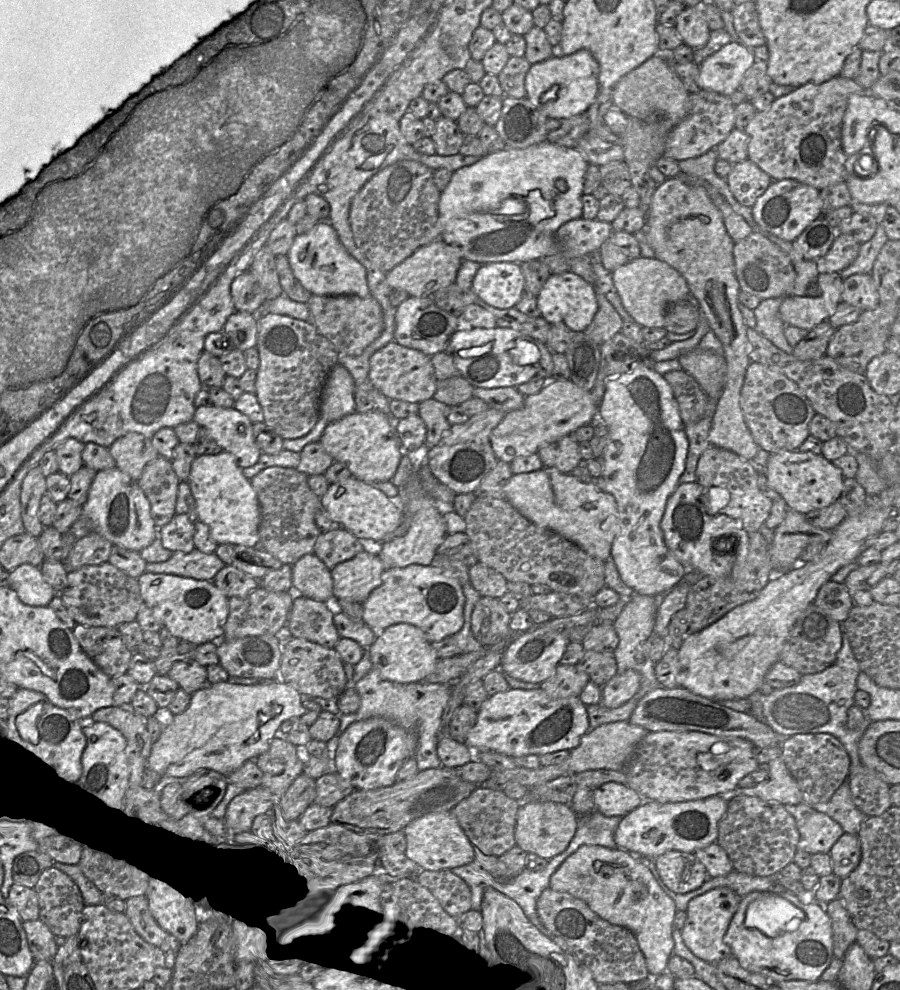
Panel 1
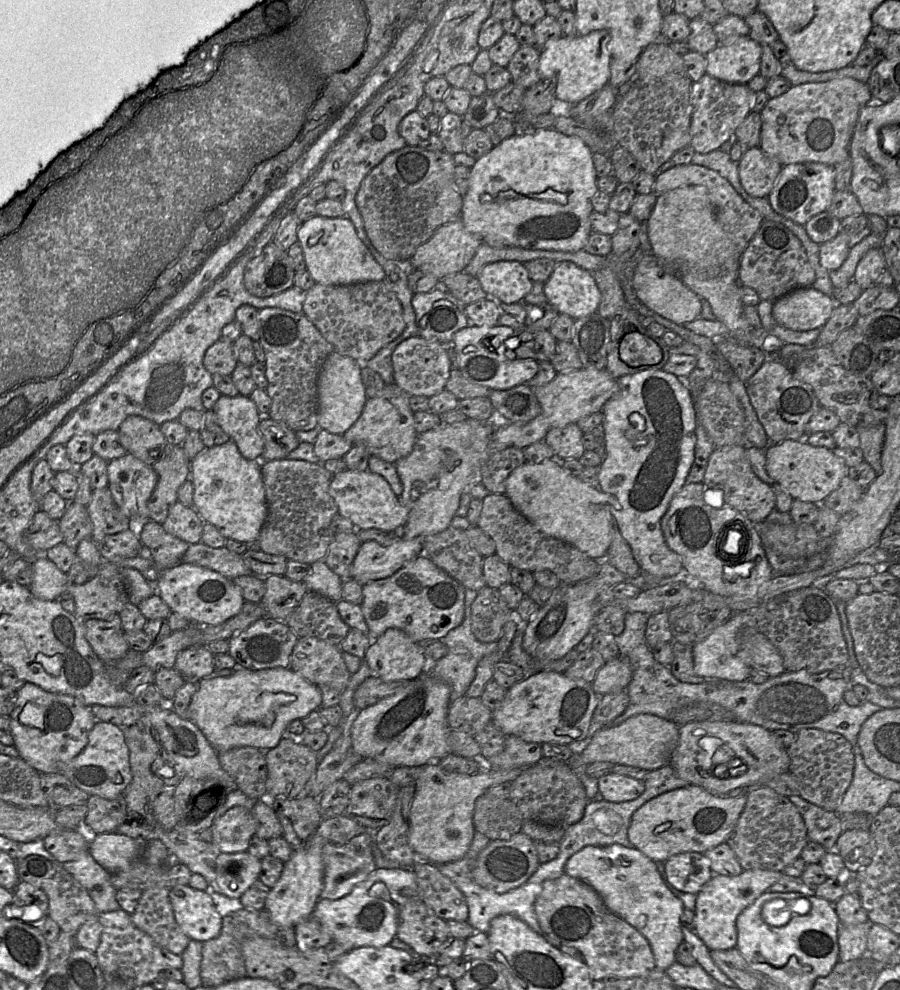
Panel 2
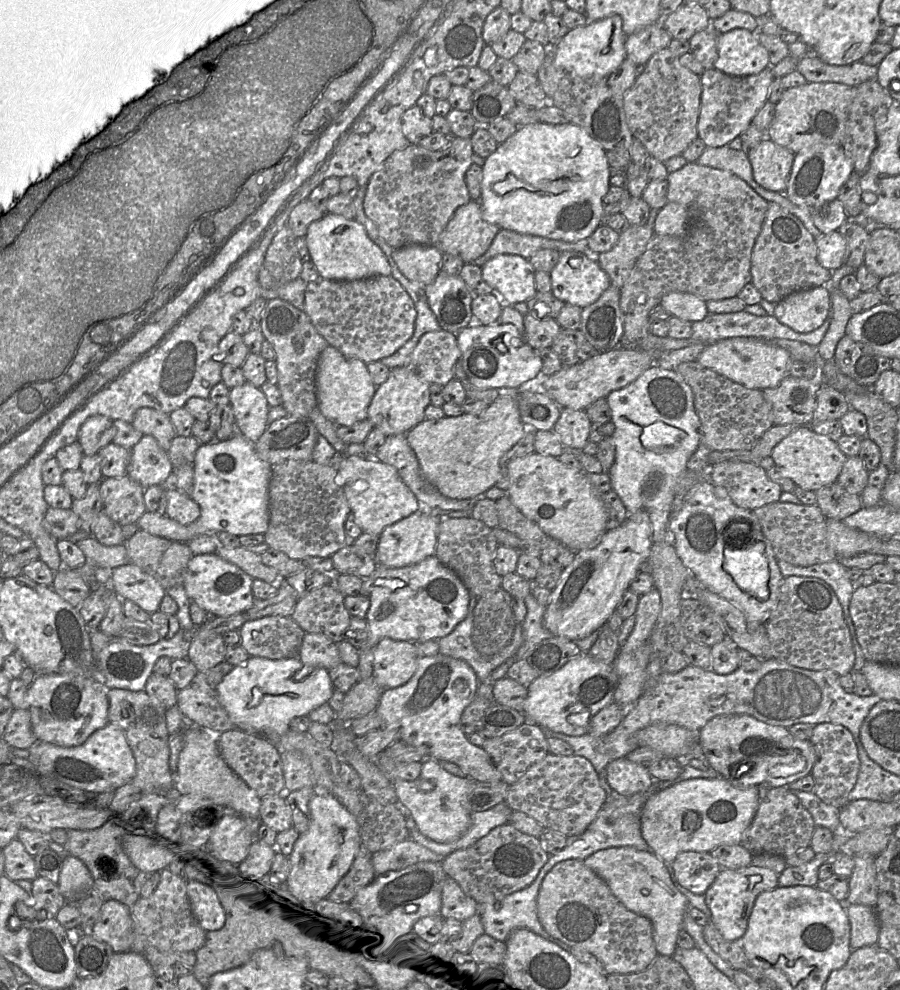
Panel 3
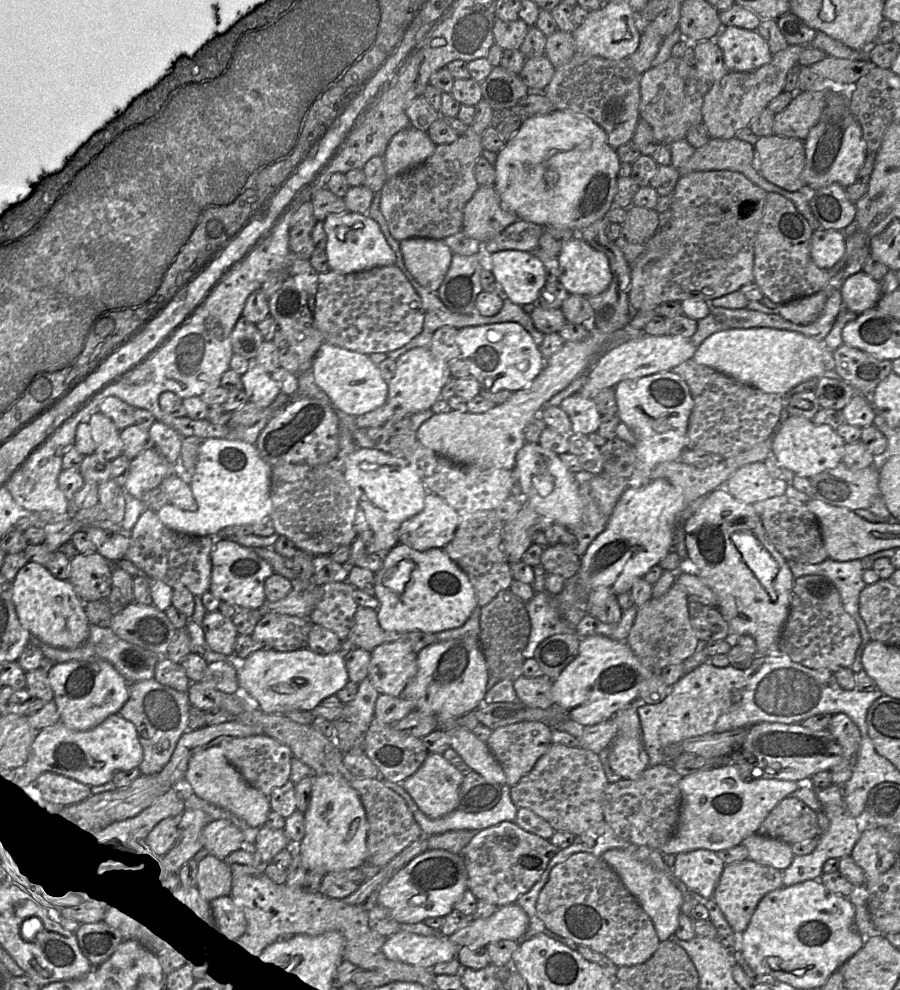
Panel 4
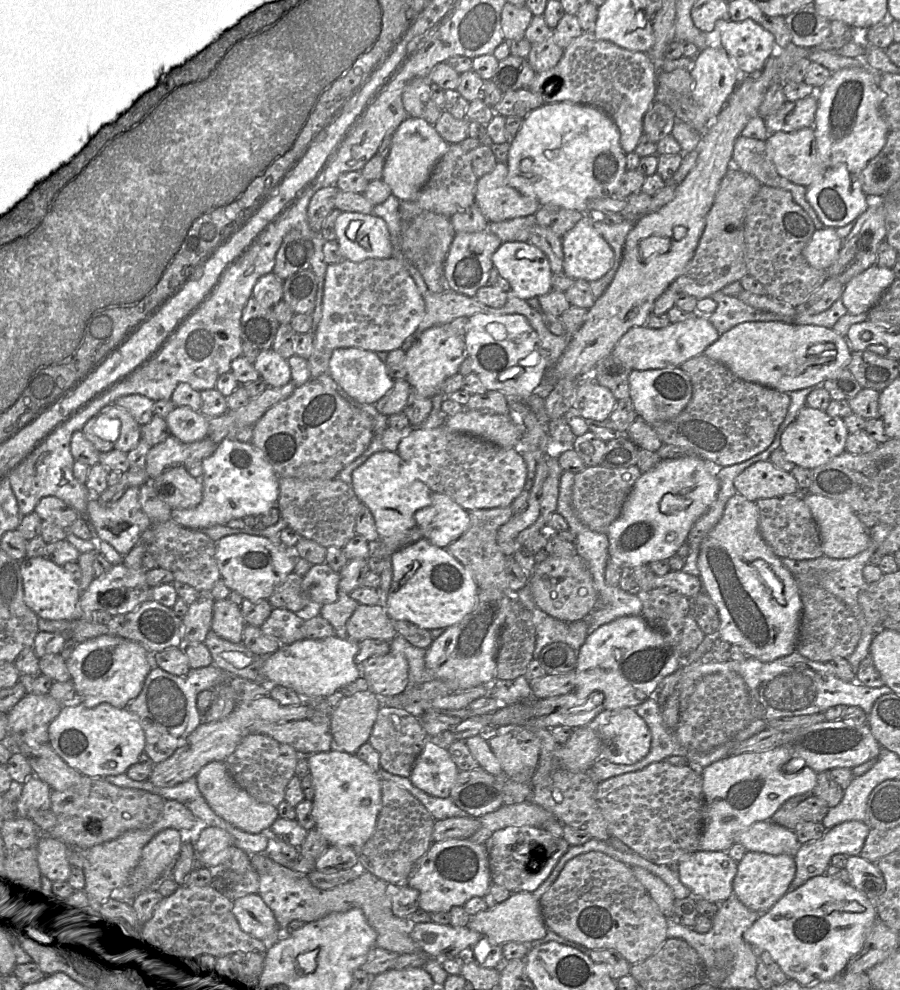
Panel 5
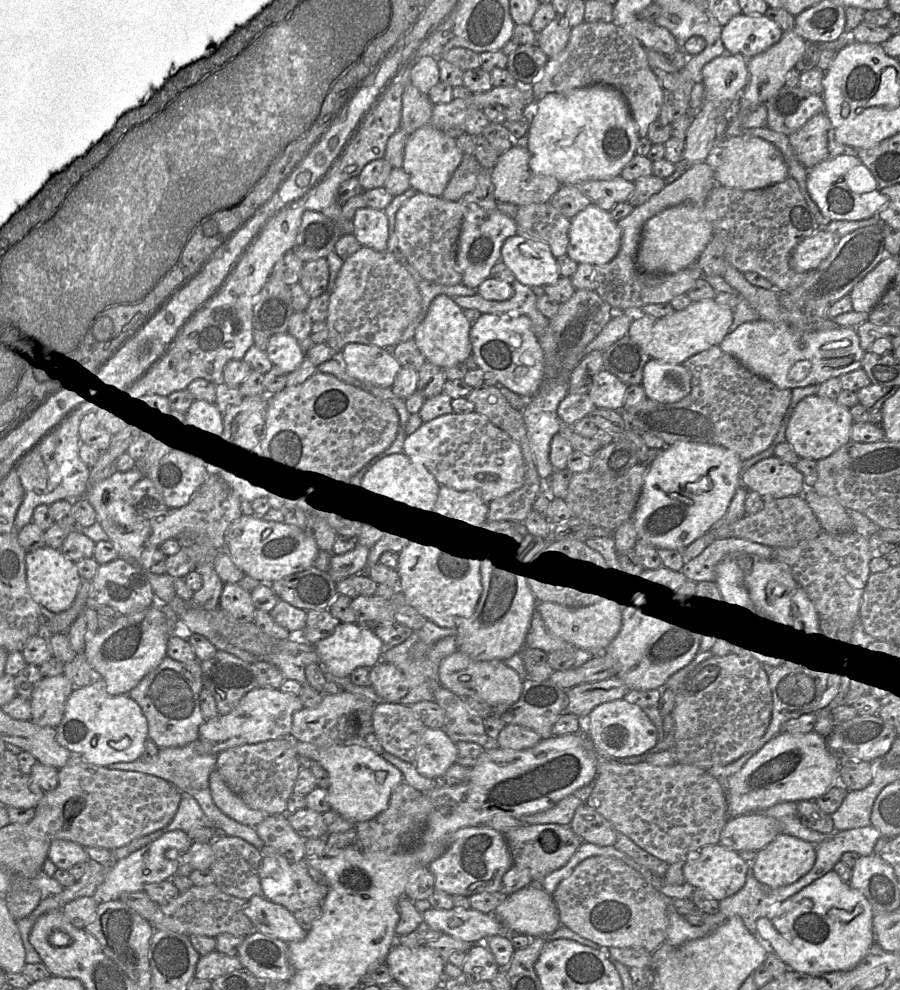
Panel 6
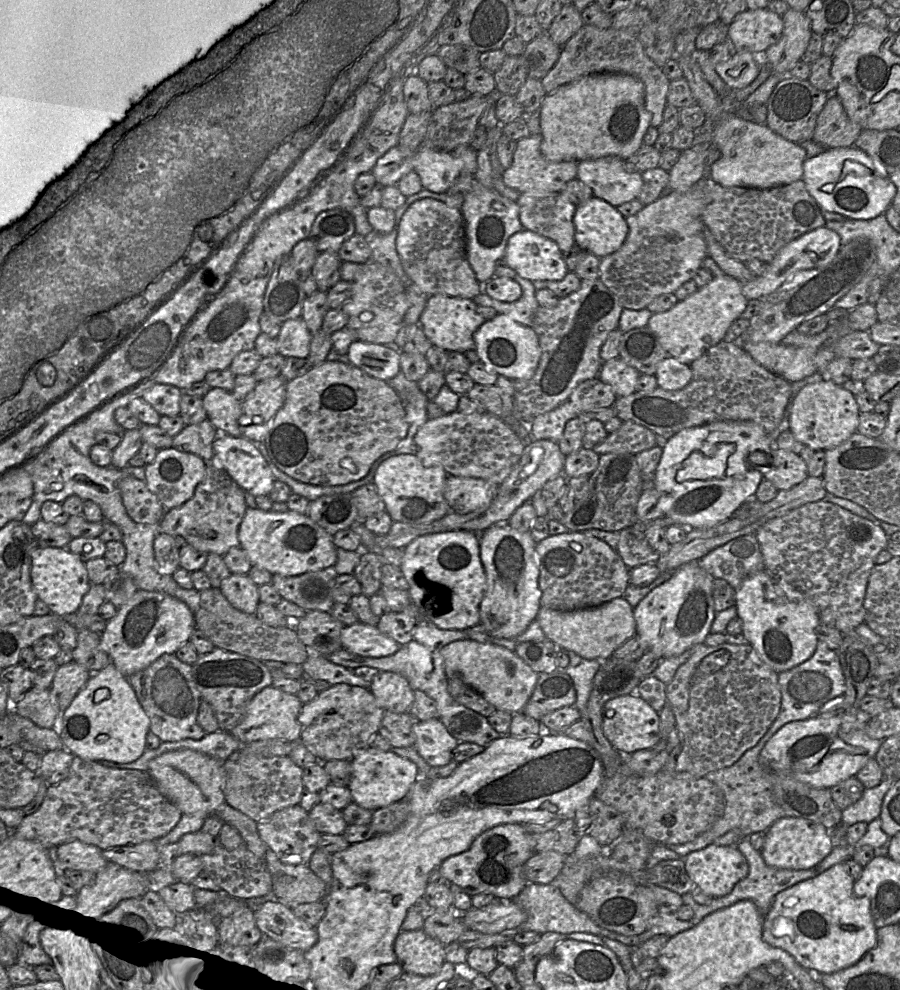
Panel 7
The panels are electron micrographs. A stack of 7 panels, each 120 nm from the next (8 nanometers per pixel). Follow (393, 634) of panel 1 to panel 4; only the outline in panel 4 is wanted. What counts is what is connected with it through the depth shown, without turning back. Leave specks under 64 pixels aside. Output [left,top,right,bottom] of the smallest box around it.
[367,638,416,696]

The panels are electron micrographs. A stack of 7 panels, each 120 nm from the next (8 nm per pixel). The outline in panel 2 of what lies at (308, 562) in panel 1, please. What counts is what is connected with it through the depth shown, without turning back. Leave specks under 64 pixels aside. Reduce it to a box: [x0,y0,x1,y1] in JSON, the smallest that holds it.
[303,561,343,603]

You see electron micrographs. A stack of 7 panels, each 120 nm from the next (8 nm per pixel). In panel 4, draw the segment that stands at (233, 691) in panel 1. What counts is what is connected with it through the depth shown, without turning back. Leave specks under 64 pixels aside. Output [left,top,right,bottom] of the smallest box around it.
[236,647,348,714]

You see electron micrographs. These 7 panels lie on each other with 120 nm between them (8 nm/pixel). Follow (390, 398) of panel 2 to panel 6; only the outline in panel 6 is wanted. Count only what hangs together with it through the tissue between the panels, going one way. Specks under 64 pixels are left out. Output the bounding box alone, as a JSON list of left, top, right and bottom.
[412,294,474,369]

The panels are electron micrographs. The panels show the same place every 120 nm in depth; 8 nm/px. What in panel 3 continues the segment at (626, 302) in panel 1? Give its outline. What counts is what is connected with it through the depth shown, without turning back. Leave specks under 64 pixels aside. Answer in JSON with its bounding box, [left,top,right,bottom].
[660,292,708,322]

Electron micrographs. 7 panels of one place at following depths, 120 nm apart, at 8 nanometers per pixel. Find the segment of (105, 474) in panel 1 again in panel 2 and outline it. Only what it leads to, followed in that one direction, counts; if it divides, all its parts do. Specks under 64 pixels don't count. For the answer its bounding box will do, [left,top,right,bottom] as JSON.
[108,453,158,536]

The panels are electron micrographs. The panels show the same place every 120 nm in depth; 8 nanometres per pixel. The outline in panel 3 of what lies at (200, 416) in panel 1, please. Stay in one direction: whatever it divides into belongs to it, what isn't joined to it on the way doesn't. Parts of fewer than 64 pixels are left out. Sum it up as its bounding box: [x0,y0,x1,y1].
[229,382,269,444]

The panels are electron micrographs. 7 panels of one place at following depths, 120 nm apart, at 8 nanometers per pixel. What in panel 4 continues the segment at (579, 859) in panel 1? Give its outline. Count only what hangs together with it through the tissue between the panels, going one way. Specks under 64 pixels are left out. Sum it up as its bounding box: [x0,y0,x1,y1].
[601,849,682,942]

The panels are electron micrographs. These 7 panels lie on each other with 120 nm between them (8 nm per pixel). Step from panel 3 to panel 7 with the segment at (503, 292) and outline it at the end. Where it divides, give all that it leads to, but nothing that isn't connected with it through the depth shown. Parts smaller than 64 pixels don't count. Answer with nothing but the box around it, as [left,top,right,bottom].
[503,229,569,282]

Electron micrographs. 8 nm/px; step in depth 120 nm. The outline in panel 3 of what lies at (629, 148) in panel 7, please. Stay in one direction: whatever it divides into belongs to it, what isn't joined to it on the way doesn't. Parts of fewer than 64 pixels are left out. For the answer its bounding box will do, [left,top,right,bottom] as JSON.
[481,121,611,242]

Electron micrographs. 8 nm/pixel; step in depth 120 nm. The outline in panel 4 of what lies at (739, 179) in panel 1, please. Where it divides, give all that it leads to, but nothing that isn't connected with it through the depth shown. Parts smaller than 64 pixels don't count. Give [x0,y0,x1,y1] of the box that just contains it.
[754,134,805,192]

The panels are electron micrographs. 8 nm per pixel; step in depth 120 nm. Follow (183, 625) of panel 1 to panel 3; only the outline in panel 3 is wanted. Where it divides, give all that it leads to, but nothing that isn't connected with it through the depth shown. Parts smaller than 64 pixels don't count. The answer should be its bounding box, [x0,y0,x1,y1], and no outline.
[182,553,255,617]

